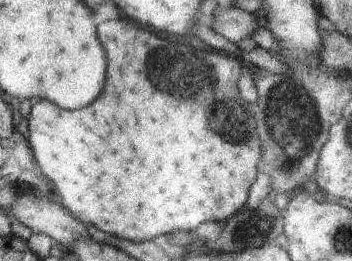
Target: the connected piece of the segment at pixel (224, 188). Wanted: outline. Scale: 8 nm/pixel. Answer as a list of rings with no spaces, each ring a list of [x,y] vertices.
[[[126,19],[100,23],[98,35],[102,39],[102,45],[104,45],[104,51],[108,57],[108,67],[106,67],[106,87],[104,87],[102,95],[96,99],[96,103],[92,103],[90,107],[84,107],[80,111],[64,111],[64,109],[52,107],[52,103],[46,103],[46,101],[38,101],[38,103],[33,101],[28,118],[29,137],[27,140],[30,142],[42,173],[54,183],[54,191],[60,195],[63,207],[84,224],[94,225],[96,229],[100,229],[104,233],[110,233],[113,237],[120,239],[129,239],[131,242],[152,240],[158,235],[166,235],[168,231],[174,232],[176,229],[196,230],[198,225],[204,221],[224,223],[242,210],[247,202],[250,186],[261,171],[262,155],[260,139],[255,130],[256,123],[252,117],[252,107],[240,97],[237,86],[242,73],[238,58],[218,51],[200,51],[186,43],[172,41],[168,37],[158,37]]]

